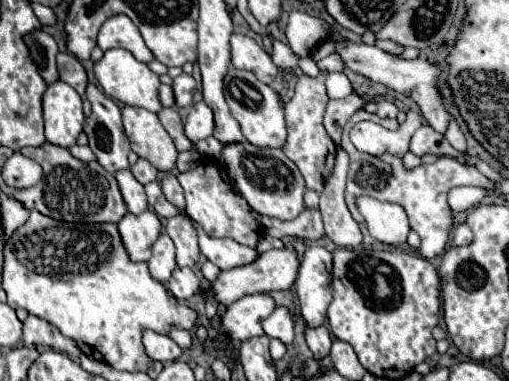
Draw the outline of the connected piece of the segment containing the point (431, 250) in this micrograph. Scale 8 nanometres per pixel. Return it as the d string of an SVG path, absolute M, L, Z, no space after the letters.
M357 110L351 116L349 124L345 124L341 146L347 150L349 160L351 160L345 198L347 198L347 206L349 206L351 214L353 214L353 218L359 224L365 222L365 218L357 212L357 198L361 198L361 196L371 196L371 198L377 198L381 202L395 202L395 204L405 208L411 229L417 232L421 238L418 253L423 258L427 258L427 260L431 260L433 256L439 256L445 250L445 244L447 244L447 238L449 238L449 230L453 226L453 216L451 216L451 210L449 210L449 204L447 204L447 192L451 188L455 188L455 186L493 188L493 182L489 182L477 168L465 164L463 160L449 158L449 156L439 158L435 164L421 164L419 168L409 172L409 170L405 170L401 166L401 160L395 158L395 156L383 154L383 156L377 158L377 156L369 156L365 152L359 152L349 140L349 130L361 120L377 122L377 124L385 126L387 130L397 130L399 128L397 120L383 120L377 114L367 114L365 110Z

